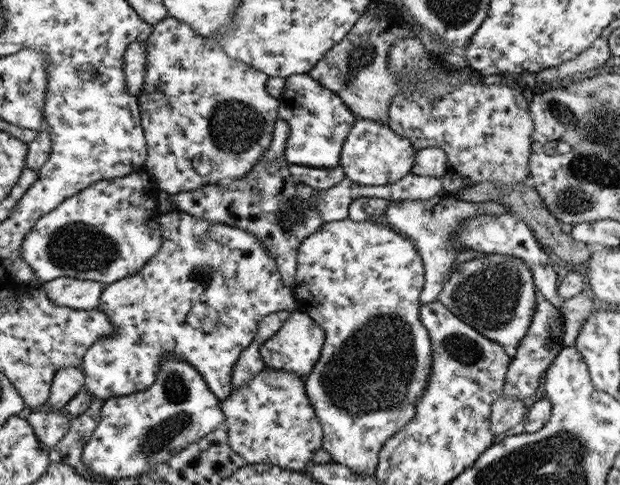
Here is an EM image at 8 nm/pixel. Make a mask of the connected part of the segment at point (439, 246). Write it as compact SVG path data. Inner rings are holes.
M439 193L426 200L388 201L383 216L389 225L399 233L414 240L416 250L424 266L423 288L419 294L424 304L438 300L439 292L455 269L459 246L451 239L459 230L458 225L475 214L502 214L507 208L499 202L486 201L481 203L462 202L452 196Z

